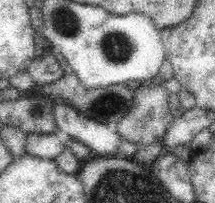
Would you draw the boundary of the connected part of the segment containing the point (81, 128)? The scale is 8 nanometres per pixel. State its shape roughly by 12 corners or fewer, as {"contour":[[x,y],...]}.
{"contour":[[53,103],[58,133],[88,147],[91,157],[119,157],[112,125]]}

